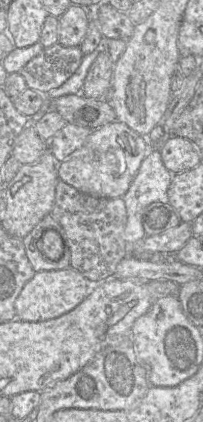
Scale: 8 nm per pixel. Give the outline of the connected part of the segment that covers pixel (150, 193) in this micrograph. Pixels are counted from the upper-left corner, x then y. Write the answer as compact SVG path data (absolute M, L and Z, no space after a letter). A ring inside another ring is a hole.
M151 150L122 197L127 211L124 239L129 246L137 245L146 237L142 225L145 209L157 201L168 202L167 191L172 177L163 164L160 151Z

